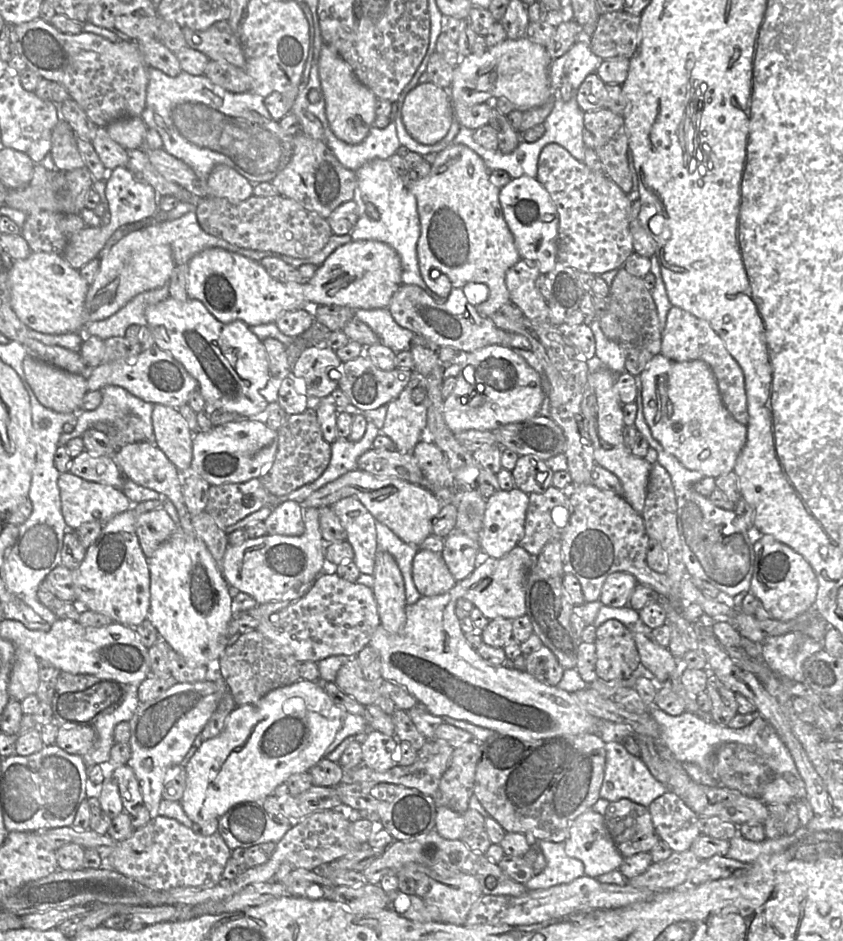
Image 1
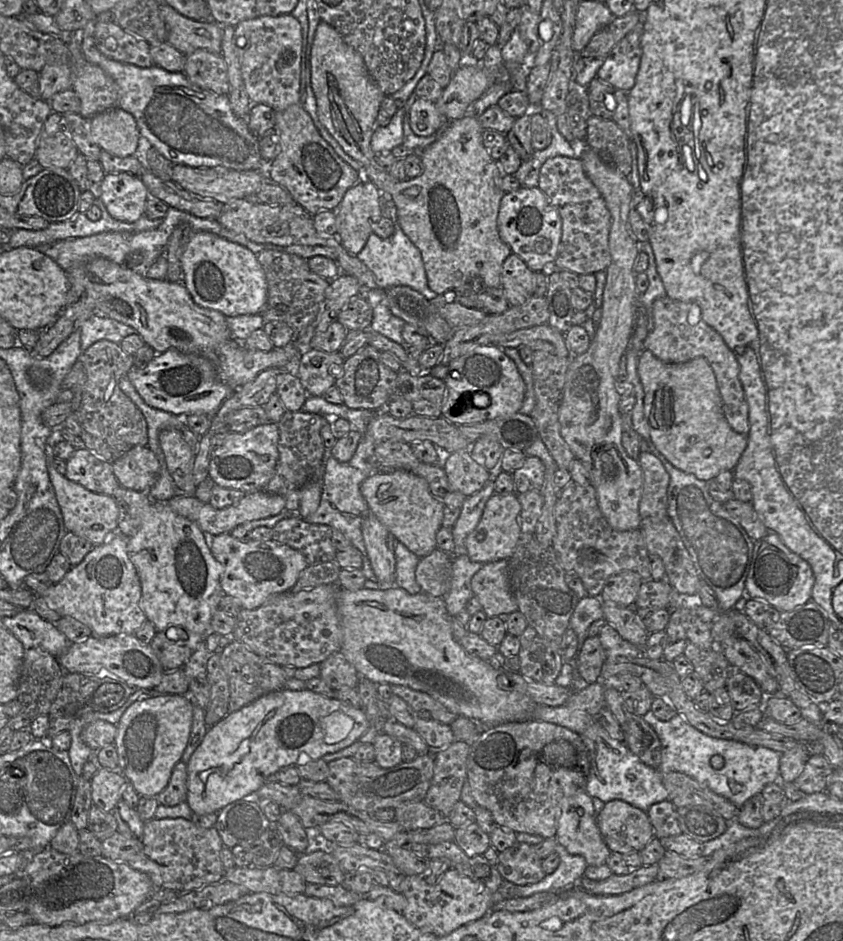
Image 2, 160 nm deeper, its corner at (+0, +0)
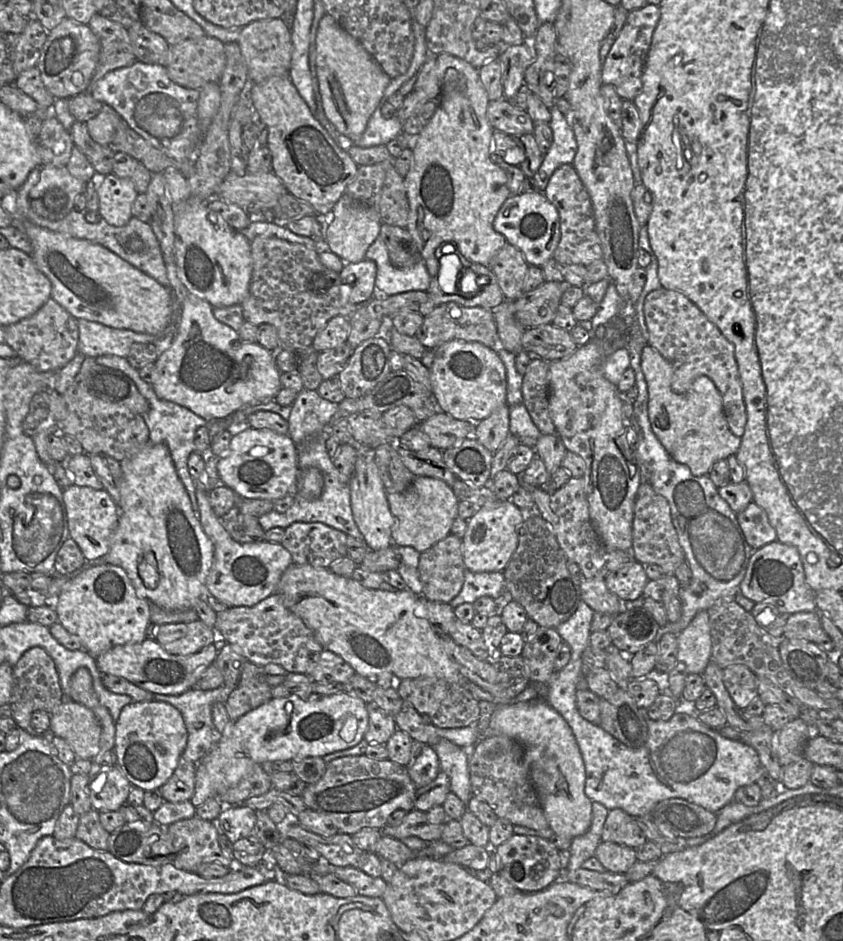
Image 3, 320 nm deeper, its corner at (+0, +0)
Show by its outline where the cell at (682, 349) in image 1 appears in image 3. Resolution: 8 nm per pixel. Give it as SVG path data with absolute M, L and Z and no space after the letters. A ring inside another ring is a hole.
M662 287L651 291L645 298L643 312L649 334L647 345L656 349L673 367L672 391L683 394L690 389L698 376L709 377L721 394L730 430L741 438L746 426L746 407L731 343L717 326L680 292Z

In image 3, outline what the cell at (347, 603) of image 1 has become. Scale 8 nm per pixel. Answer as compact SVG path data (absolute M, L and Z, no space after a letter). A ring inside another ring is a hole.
M278 593L252 607L232 607L217 613L213 629L218 631L227 643L235 646L247 661L260 667L278 664L289 673L308 674L308 670L318 661L324 650L313 631L284 606Z

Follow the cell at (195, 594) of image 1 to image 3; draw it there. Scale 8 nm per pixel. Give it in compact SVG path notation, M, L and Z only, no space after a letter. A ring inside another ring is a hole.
M148 444L138 453L120 462L122 481L118 506L118 524L111 540L109 551L94 561L87 561L82 568L65 575L53 574L51 583L45 589L45 597L54 601L63 586L72 581L83 569L101 564L112 564L123 568L131 580L138 596L149 603L171 610L193 609L199 598L211 595L205 581L214 560L213 544L205 534L199 519L195 516L189 496L177 475L169 449L164 444Z

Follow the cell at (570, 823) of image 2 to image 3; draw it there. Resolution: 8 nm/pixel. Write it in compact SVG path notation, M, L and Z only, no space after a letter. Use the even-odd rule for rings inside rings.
M543 699L497 705L489 733L507 736L523 747L532 784L554 834L573 839L586 833L592 821L592 801L584 792L586 775L579 746L564 718Z

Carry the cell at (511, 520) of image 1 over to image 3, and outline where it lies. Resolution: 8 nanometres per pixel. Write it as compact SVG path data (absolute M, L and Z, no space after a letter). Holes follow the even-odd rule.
M510 500L496 501L480 507L468 520L462 538L462 555L465 568L471 572L503 572L518 545L519 529L526 514Z

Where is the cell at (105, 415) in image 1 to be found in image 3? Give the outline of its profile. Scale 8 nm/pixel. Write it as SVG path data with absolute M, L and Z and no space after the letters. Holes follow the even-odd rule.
M113 355L98 356L95 358L95 360L98 365L103 365L108 368L119 370L131 378L140 394L147 399L149 403L149 411L142 417L149 430L149 443L164 444L167 446L171 454L177 475L183 483L189 498L196 498L196 485L188 470L188 459L190 454L195 451L194 436L196 430L202 426L207 426L209 429L210 422L204 420L187 408L158 398L152 388L152 385L142 380L138 370L133 368L126 358Z

